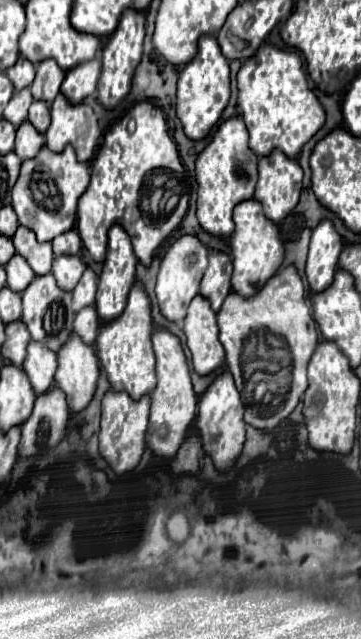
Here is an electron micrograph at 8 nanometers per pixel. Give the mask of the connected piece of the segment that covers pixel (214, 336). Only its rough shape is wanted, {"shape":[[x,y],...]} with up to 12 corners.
{"shape":[[196,296],[184,320],[194,370],[224,366],[216,312]]}

